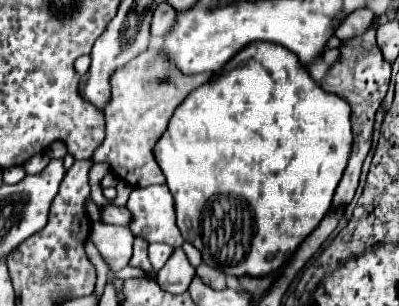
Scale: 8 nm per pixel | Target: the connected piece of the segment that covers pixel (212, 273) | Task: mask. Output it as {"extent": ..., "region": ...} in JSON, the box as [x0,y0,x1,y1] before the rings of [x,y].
{"extent":[196,264,226,290],"region":[[[200,264],[200,266],[196,268],[196,274],[198,274],[198,276],[202,278],[202,282],[204,282],[206,286],[210,286],[212,290],[226,290],[226,276],[220,274],[220,270],[214,270],[214,268],[210,268],[210,266]]]}

